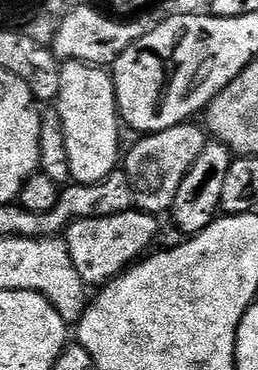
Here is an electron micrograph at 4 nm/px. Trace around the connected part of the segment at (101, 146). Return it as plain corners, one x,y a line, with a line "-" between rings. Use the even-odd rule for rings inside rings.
81,61
64,62
55,108
63,123
63,139
67,139
67,163
71,163
72,180
78,185
94,185
118,172
119,114
112,72
108,68
85,65

